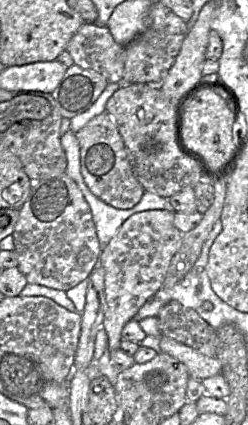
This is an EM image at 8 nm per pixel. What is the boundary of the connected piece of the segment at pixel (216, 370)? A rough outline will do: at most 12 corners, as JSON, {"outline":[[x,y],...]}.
{"outline":[[169,337],[166,353],[199,381],[221,374],[221,363]]}

